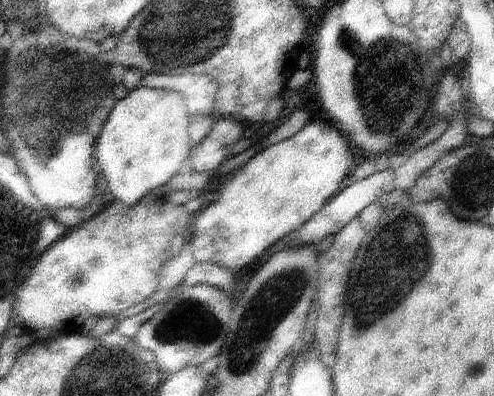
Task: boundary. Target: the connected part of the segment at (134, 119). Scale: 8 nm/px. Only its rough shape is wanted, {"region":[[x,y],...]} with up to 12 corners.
{"region":[[138,86],[94,144],[112,200],[134,206],[180,174],[182,94]]}

